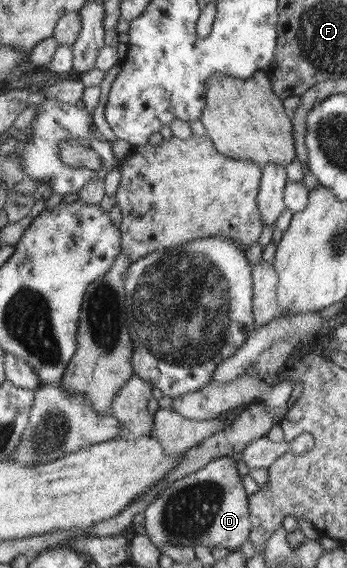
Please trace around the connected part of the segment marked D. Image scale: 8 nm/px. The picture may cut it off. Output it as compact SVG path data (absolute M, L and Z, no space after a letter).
M231 456L214 458L199 471L170 486L159 487L158 491L158 498L146 506L143 524L148 539L156 548L182 545L194 550L196 545L202 545L210 551L217 547L238 551L249 540L249 496Z

